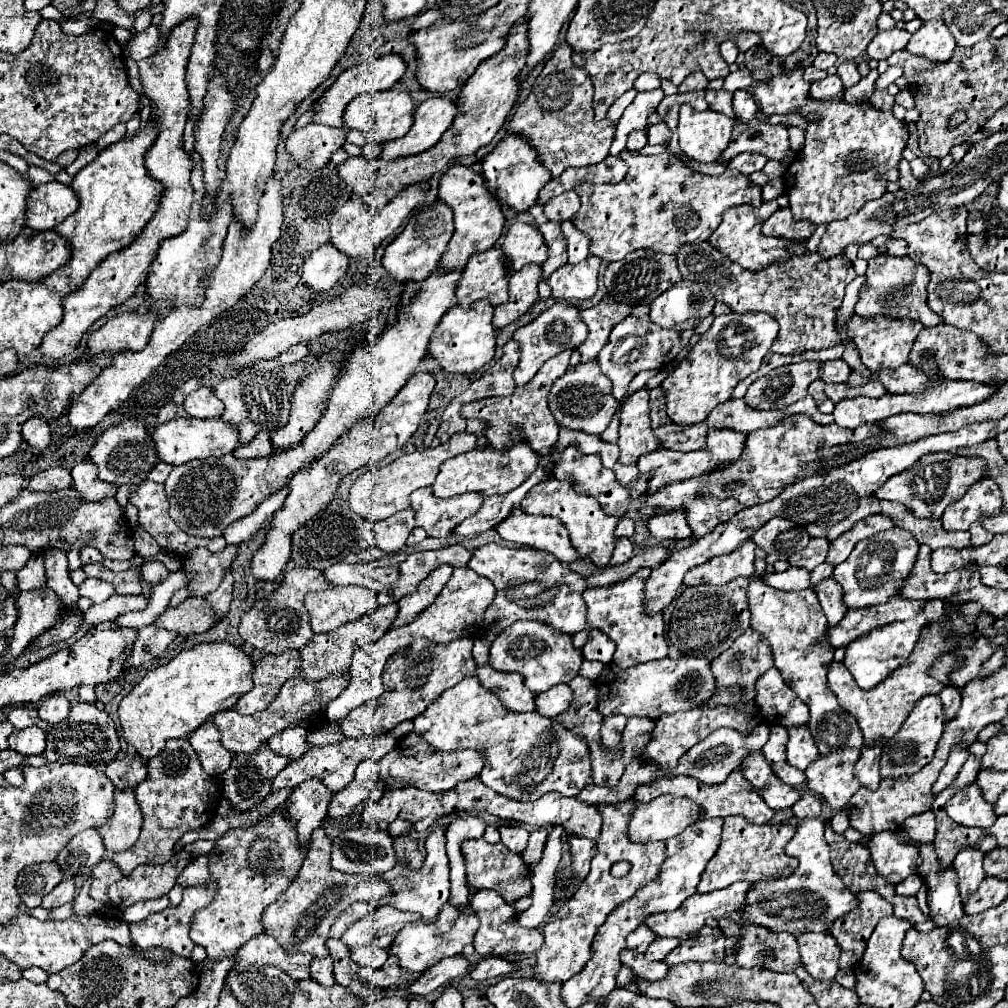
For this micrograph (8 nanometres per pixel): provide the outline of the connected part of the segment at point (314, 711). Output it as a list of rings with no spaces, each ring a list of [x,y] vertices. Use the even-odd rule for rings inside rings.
[[[329,675],[327,679],[321,679],[317,683],[307,683],[301,677],[295,677],[295,679],[285,681],[285,685],[281,687],[281,691],[273,699],[273,703],[265,711],[259,711],[257,715],[241,715],[241,713],[233,713],[233,709],[229,709],[229,711],[215,713],[213,721],[219,727],[221,743],[227,751],[251,755],[261,743],[267,743],[269,737],[273,737],[275,733],[283,731],[289,725],[299,725],[307,731],[323,727],[327,723],[325,709],[327,709],[329,701],[339,697],[347,685],[349,685],[349,677]]]

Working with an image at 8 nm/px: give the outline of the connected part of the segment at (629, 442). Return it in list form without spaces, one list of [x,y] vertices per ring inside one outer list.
[[[639,389],[625,399],[619,413],[619,447],[621,463],[635,463],[641,455],[661,447],[649,421],[649,389]]]

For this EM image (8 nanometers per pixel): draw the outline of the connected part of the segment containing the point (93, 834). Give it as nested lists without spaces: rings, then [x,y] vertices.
[[[87,829],[75,835],[57,855],[57,865],[65,877],[87,875],[93,865],[101,861],[105,853],[103,837],[97,829]]]

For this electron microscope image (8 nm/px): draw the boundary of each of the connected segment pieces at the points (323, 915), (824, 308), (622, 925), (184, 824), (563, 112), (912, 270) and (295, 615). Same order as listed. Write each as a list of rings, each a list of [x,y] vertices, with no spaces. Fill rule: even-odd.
[[[315,829],[311,837],[309,853],[303,861],[293,883],[283,891],[269,909],[263,913],[263,931],[277,937],[279,945],[287,953],[309,953],[313,957],[327,957],[329,949],[325,941],[329,939],[329,929],[339,913],[355,901],[375,901],[389,893],[389,883],[381,877],[367,877],[367,875],[349,875],[341,873],[331,867],[331,839],[321,831]]]
[[[709,241],[681,245],[675,259],[683,279],[705,283],[717,301],[727,303],[735,313],[769,313],[779,323],[771,353],[791,355],[809,349],[821,351],[841,343],[841,335],[835,329],[835,311],[843,301],[845,287],[857,277],[853,263],[845,259],[843,253],[837,253],[837,257],[825,257],[825,261],[821,261],[817,253],[803,253],[791,257],[783,265],[769,265],[757,273],[741,269],[741,265],[729,261],[723,253],[711,247]]]
[[[703,819],[691,825],[689,829],[685,829],[681,835],[665,841],[665,861],[661,865],[661,873],[657,875],[657,881],[653,881],[653,885],[645,885],[645,889],[641,889],[637,897],[625,901],[625,905],[619,905],[617,909],[613,909],[613,913],[609,913],[607,921],[601,925],[595,937],[593,957],[583,967],[583,971],[577,973],[577,977],[571,977],[569,981],[563,983],[561,995],[567,1005],[571,1005],[569,995],[589,995],[589,991],[615,989],[615,977],[617,977],[617,971],[621,969],[619,953],[625,947],[625,937],[631,931],[635,931],[645,921],[645,917],[653,913],[671,913],[679,909],[683,901],[697,891],[701,873],[709,863],[709,859],[715,855],[719,841],[721,841],[721,819]]]
[[[179,737],[169,739],[165,749],[147,761],[147,777],[141,785],[137,785],[135,795],[143,811],[141,835],[131,849],[113,855],[113,861],[119,865],[123,875],[129,875],[139,865],[167,863],[175,853],[173,847],[177,839],[181,839],[183,833],[201,829],[215,817],[221,801],[221,787],[203,771],[189,737]]]
[[[565,41],[557,45],[537,77],[531,95],[515,109],[515,115],[509,121],[509,131],[529,137],[541,163],[553,177],[559,177],[567,167],[601,163],[609,155],[615,135],[613,121],[593,121],[593,83],[585,69],[573,65],[571,53],[573,49]]]
[[[875,255],[869,259],[867,281],[859,291],[859,301],[855,305],[855,315],[859,317],[893,317],[893,319],[913,319],[921,321],[925,327],[941,325],[941,317],[933,313],[927,305],[927,283],[929,271],[923,265],[917,265],[911,257],[891,257],[891,255]]]
[[[295,567],[285,573],[281,585],[263,601],[257,601],[243,617],[239,625],[239,635],[249,647],[263,649],[265,653],[283,653],[287,649],[301,649],[309,643],[313,637],[313,631],[309,627],[309,613],[305,609],[305,595],[311,591],[321,591],[331,587],[331,583],[325,581],[323,573],[319,569],[309,567]]]

